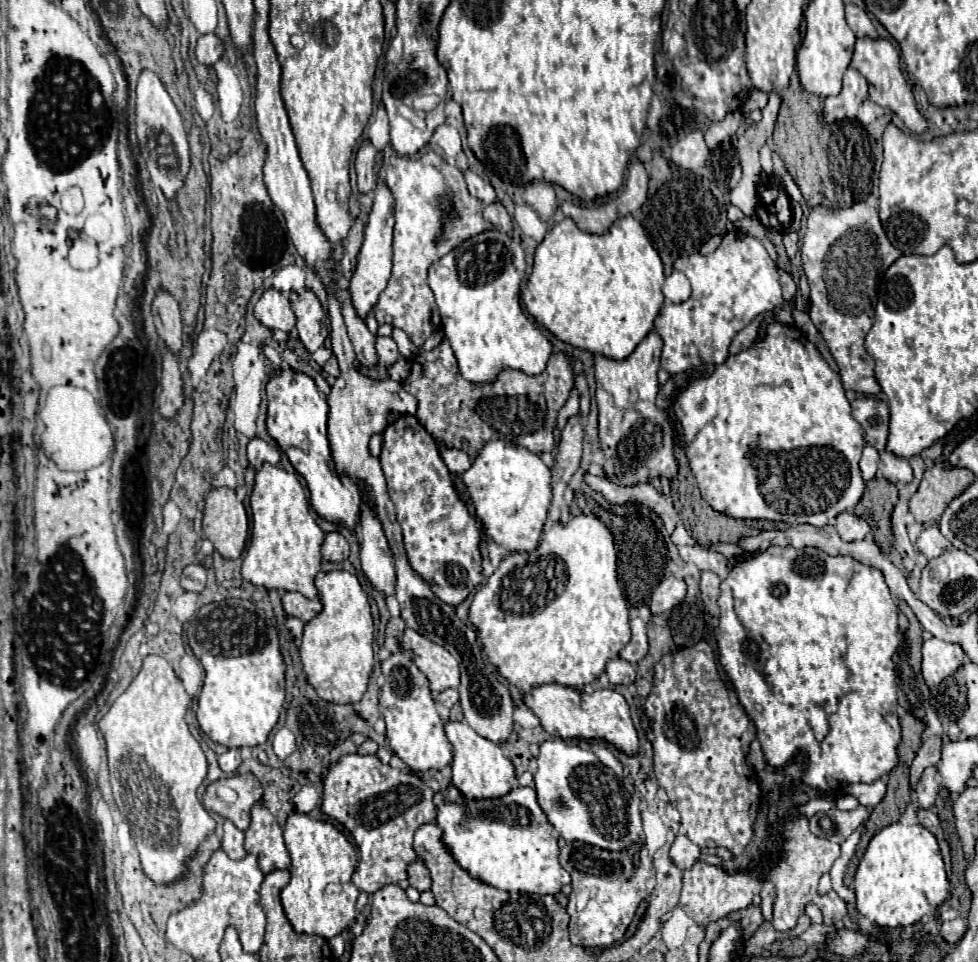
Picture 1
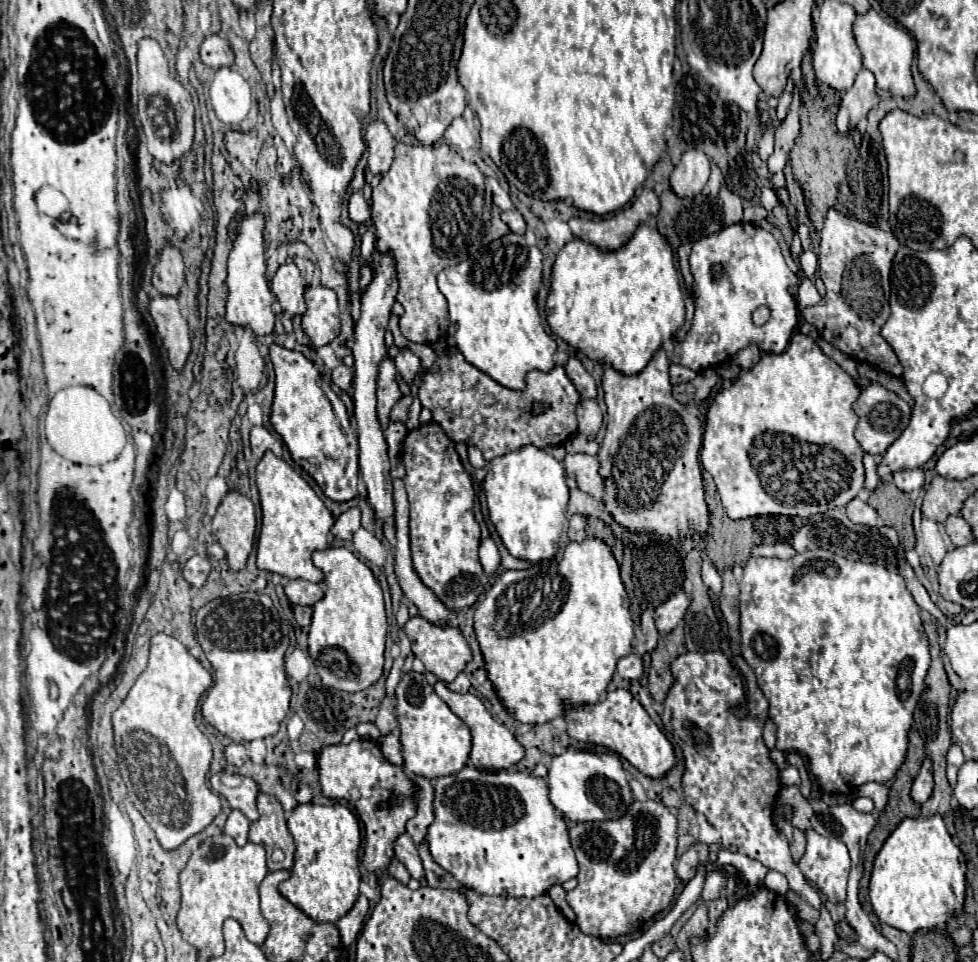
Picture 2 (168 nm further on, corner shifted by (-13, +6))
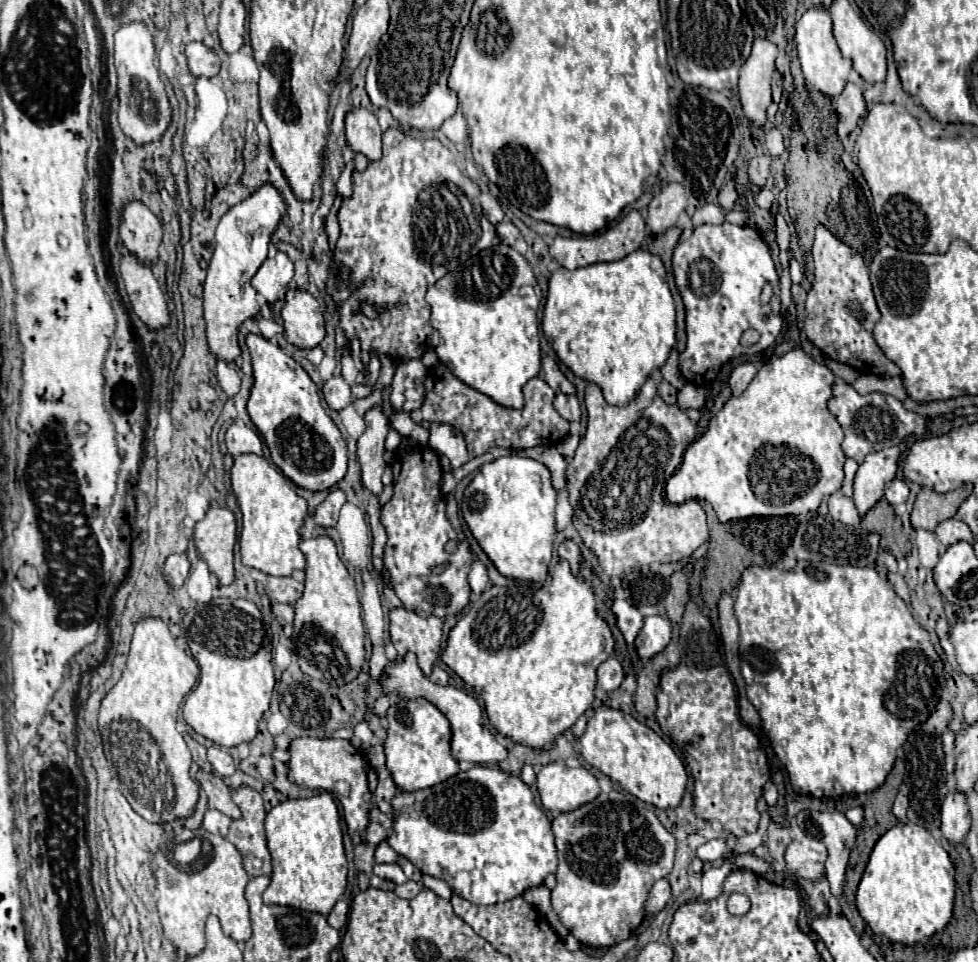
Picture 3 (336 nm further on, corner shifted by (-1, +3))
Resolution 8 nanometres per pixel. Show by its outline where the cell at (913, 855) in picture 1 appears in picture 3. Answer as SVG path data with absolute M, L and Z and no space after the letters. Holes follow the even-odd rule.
M899 823L891 827L873 847L863 879L857 889L857 910L873 933L889 937L893 943L915 945L919 939L941 931L952 918L955 897L955 869L943 845L921 825Z

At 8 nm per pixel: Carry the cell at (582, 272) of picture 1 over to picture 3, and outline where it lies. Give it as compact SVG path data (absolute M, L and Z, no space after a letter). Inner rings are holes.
M645 249L597 267L573 271L557 267L549 277L541 329L575 375L597 383L611 405L629 403L675 345L675 303L663 283L663 267L657 269L653 255Z

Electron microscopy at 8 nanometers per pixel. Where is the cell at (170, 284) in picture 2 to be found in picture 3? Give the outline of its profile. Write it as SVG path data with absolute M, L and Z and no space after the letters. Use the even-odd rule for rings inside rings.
M127 203L123 209L121 239L123 245L143 265L153 267L159 259L161 245L161 223L143 203Z

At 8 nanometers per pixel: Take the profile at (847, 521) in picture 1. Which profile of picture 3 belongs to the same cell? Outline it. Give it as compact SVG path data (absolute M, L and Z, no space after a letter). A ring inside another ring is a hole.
M841 491L833 493L827 499L827 505L829 505L829 513L833 515L833 519L837 519L845 525L859 525L861 517L859 517L859 511L857 511L855 503L851 499L847 499Z

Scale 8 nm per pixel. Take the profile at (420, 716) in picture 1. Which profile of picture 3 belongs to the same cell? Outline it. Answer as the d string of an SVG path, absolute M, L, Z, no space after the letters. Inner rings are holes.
M399 697L387 709L387 721L389 727L383 745L387 757L387 769L391 771L393 781L401 791L417 791L433 787L457 775L459 765L451 757L451 725L435 705L431 705L427 699Z

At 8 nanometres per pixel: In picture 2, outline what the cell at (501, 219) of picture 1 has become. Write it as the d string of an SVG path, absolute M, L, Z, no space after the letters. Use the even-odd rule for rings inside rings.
M509 210L509 212L503 212L501 214L501 218L505 220L505 224L513 230L513 232L517 232L517 234L525 234L525 220L523 220L523 216L519 214L519 210Z

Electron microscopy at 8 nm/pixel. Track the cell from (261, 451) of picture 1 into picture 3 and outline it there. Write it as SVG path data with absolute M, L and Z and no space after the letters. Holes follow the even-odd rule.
M235 421L227 429L225 443L227 443L227 449L233 457L239 457L243 453L255 453L255 455L263 453L261 437L253 429L249 429L243 421Z

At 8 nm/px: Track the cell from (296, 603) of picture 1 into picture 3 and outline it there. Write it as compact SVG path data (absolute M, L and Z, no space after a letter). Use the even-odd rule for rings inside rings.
M267 577L267 595L271 601L293 605L303 595L303 583L295 581L293 577Z

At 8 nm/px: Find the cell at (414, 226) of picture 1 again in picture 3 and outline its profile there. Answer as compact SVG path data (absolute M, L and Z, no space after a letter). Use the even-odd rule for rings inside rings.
M389 129L383 133L383 159L373 161L365 171L353 173L353 179L355 195L351 195L351 199L343 199L343 205L339 209L341 237L337 241L333 263L329 267L327 293L331 293L339 305L341 327L345 329L347 337L357 337L361 341L361 349L379 351L399 361L423 357L423 353L431 349L429 339L433 335L429 321L431 307L425 301L429 283L435 283L439 277L453 271L461 261L467 261L481 249L501 243L495 233L495 225L483 217L477 199L481 193L479 187L459 171L453 153L437 139L413 139L399 129ZM359 301L387 305L389 311L377 319L365 319L365 327L357 327L357 315L353 315L353 311L357 309ZM395 303L401 307L395 309Z

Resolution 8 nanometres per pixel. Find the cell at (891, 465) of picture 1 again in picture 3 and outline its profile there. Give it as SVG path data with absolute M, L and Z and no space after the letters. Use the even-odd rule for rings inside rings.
M893 479L885 485L885 499L891 503L891 505L899 505L899 503L905 503L909 497L909 487L903 479Z

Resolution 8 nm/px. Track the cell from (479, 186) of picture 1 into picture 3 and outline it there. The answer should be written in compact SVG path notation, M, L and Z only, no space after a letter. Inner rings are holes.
M481 193L481 207L483 207L483 213L487 215L487 219L497 225L503 221L503 211L497 203L497 199L491 195L491 193Z

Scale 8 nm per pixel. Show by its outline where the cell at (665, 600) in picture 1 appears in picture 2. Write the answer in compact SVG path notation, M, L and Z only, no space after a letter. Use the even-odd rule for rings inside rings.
M679 592L675 596L671 596L665 604L661 604L657 610L655 610L655 624L657 624L657 630L661 634L669 634L685 616L687 612L687 606L689 606L689 600L685 596L685 592Z

